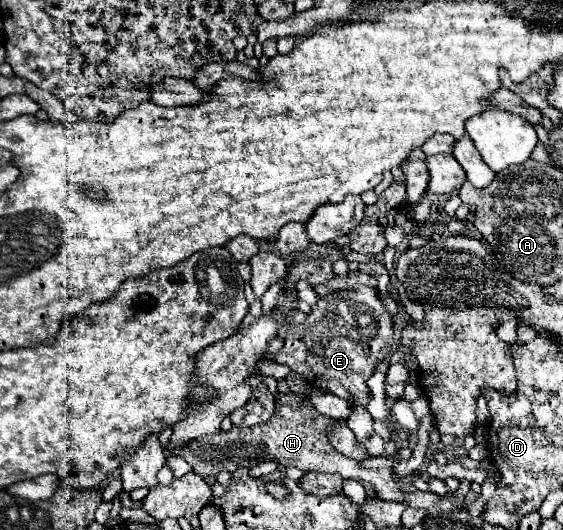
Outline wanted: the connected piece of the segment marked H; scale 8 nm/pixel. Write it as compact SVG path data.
M280 394L276 400L278 400L276 414L268 422L244 428L232 426L230 432L220 430L212 436L196 438L196 440L192 440L192 444L184 444L184 448L178 448L176 456L184 458L194 468L194 472L200 474L202 478L218 476L218 472L222 472L222 470L236 472L236 468L254 468L260 462L278 460L278 466L282 466L282 468L296 466L304 472L308 472L308 470L336 472L342 478L370 482L382 500L404 502L412 508L426 508L430 512L446 512L446 510L456 510L462 506L462 504L452 504L446 498L438 498L432 492L418 492L410 484L394 482L392 468L394 468L396 460L406 460L412 456L410 448L398 448L394 456L371 457L366 459L366 462L352 460L340 452L336 452L336 448L332 448L332 444L328 440L328 426L334 424L336 420L320 416L320 412L316 412L316 408L312 408L312 404L304 396Z

